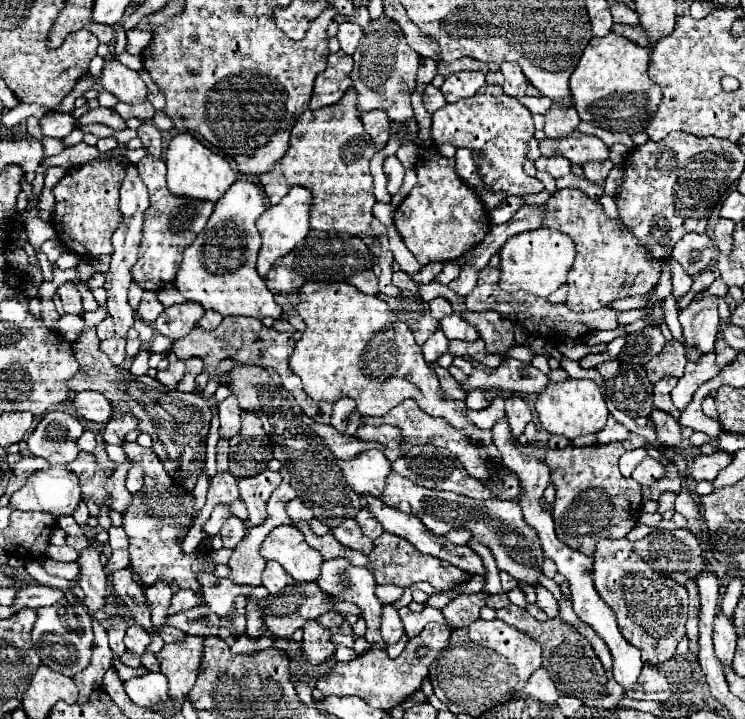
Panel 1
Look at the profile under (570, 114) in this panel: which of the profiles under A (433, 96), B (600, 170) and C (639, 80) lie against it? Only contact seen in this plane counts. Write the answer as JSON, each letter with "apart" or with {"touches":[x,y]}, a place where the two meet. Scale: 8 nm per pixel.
{"A":"apart","B":"apart","C":{"touches":[576,110]}}

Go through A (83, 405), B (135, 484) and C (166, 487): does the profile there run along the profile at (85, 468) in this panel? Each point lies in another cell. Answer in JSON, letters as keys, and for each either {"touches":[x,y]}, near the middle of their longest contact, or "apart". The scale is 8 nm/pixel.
{"A":"apart","B":"apart","C":"apart"}

